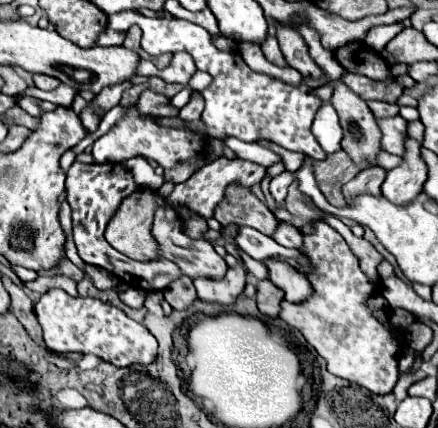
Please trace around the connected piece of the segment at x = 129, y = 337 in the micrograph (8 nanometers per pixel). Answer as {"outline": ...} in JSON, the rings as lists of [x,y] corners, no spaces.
{"outline":[[[52,288],[34,304],[34,312],[44,330],[44,342],[50,350],[62,352],[80,352],[94,354],[114,366],[130,364],[150,364],[156,360],[158,342],[156,338],[140,324],[128,318],[120,308],[114,308],[98,298],[80,298],[70,296],[64,290]]]}

